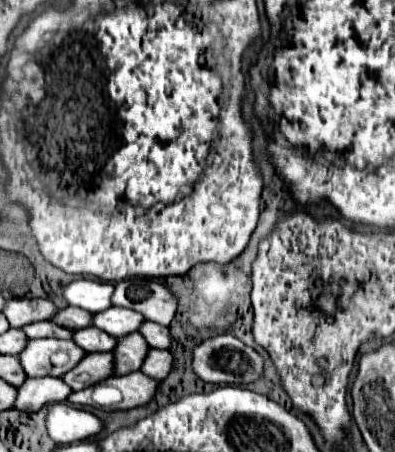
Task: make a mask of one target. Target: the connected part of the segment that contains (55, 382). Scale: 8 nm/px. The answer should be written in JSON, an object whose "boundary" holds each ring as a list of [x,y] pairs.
{"boundary":[[[42,376],[42,378],[26,378],[18,388],[18,396],[14,400],[16,410],[22,412],[38,412],[42,406],[50,402],[64,402],[66,394],[70,394],[70,386],[66,386],[60,378]]]}

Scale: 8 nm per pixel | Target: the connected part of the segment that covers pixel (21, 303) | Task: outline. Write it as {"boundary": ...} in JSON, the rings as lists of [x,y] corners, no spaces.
{"boundary":[[[14,298],[4,304],[2,314],[8,318],[12,328],[22,328],[30,322],[48,320],[50,314],[56,312],[56,306],[50,300],[28,300],[28,298]]]}

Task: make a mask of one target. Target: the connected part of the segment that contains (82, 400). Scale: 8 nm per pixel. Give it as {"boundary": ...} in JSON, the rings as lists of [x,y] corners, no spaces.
{"boundary":[[[84,388],[84,390],[78,390],[78,392],[72,392],[70,396],[68,396],[68,400],[66,402],[70,402],[70,404],[88,404],[88,406],[92,406],[92,398],[90,398],[90,394],[92,394],[92,388]]]}

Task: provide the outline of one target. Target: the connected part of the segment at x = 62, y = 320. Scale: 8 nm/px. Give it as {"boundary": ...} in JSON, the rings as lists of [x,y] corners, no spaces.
{"boundary":[[[68,306],[68,308],[62,308],[58,310],[50,320],[62,328],[68,328],[68,330],[80,330],[80,328],[86,328],[90,326],[90,318],[92,314],[82,310],[82,308],[74,308],[74,306]]]}

